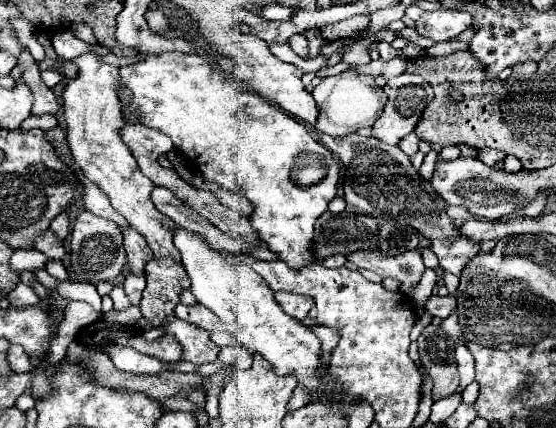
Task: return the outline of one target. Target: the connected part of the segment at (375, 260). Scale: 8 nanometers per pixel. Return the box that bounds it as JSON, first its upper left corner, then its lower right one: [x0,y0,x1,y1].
[347,251,425,297]

